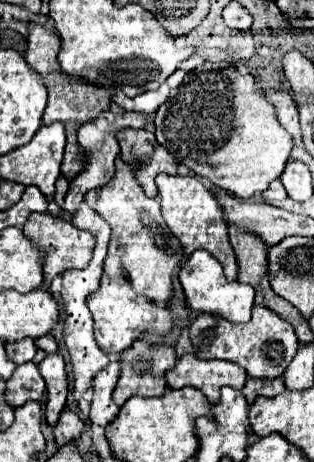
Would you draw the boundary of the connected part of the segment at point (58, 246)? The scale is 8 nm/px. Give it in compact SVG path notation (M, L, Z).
M34 212L28 222L24 224L24 234L38 244L44 252L46 252L46 260L44 260L44 282L48 284L56 274L68 270L68 268L86 268L90 258L92 258L92 250L94 250L94 236L88 230L78 230L76 226L72 226L68 220L52 216L48 212Z

